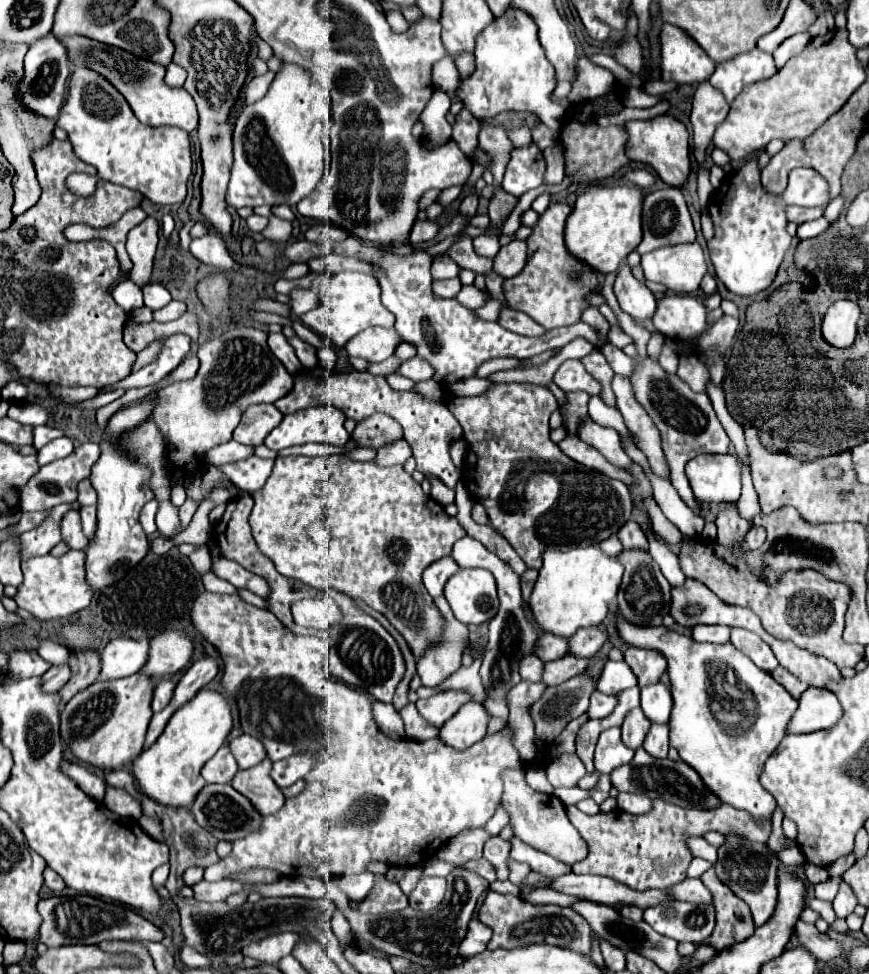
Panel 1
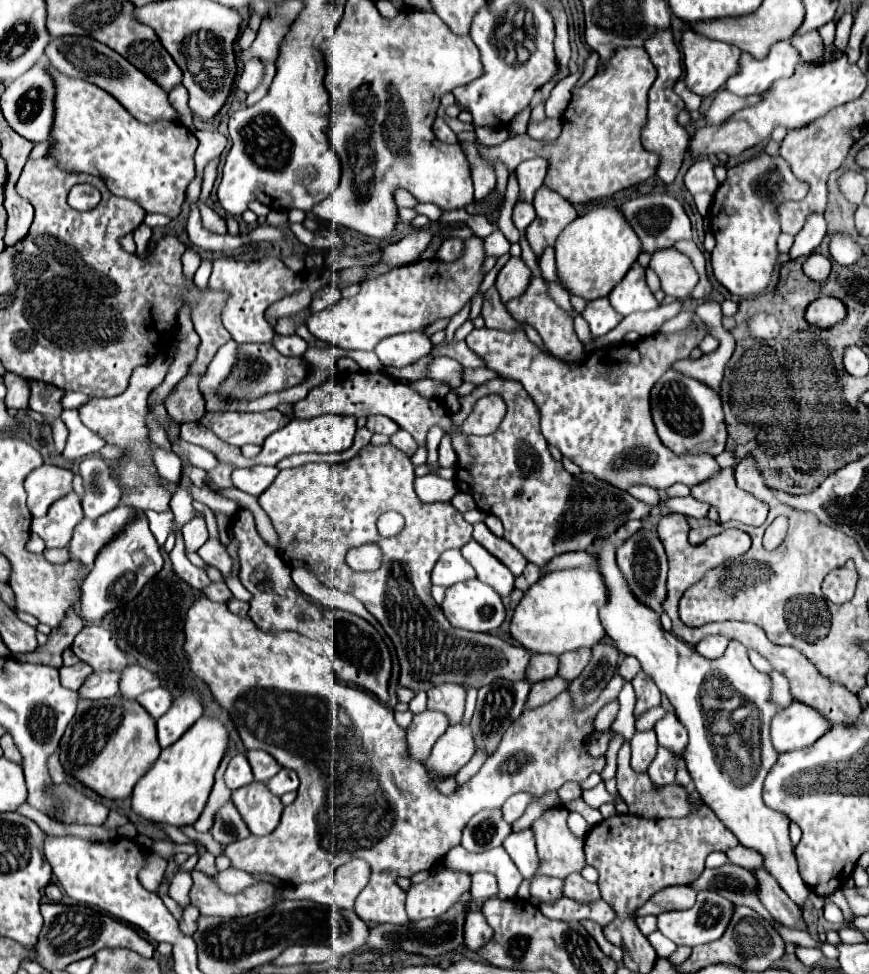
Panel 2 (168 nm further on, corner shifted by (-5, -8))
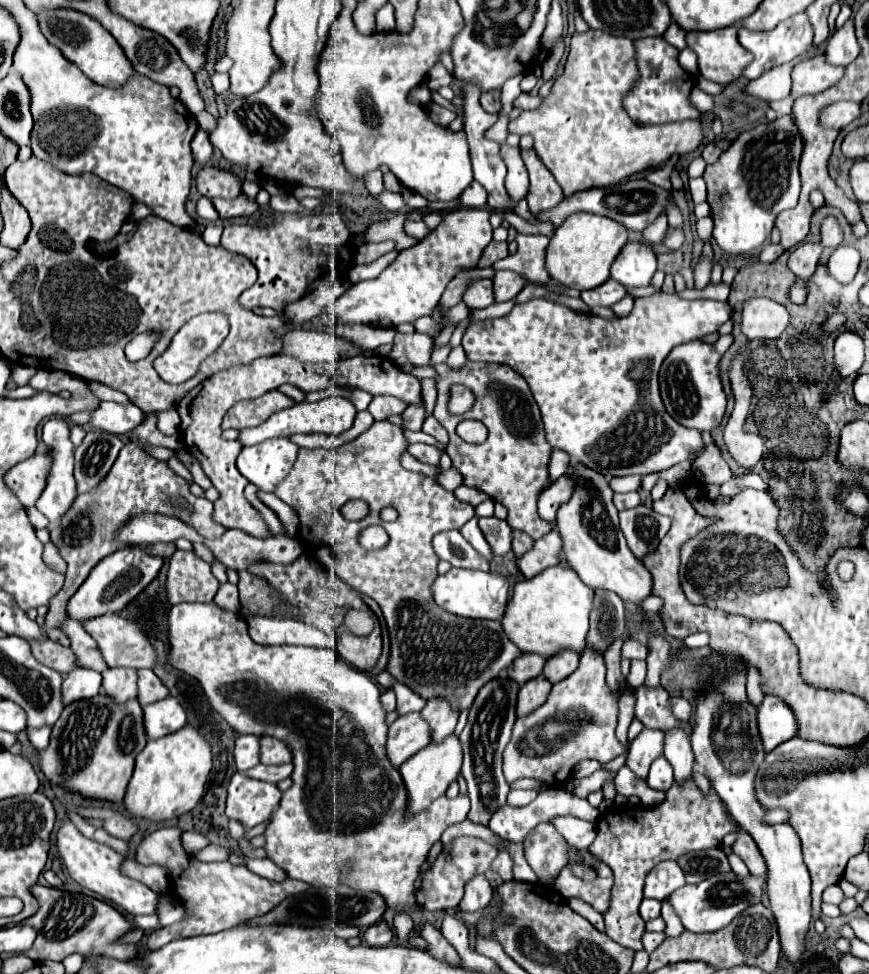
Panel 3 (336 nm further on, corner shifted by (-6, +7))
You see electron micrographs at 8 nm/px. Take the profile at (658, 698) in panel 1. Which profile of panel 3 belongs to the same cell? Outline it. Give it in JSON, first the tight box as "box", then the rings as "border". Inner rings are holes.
{"box":[663,726,695,780],"border":[[[677,726],[677,728],[671,728],[665,732],[663,754],[675,770],[675,780],[691,778],[695,760],[693,760],[693,752],[691,752],[689,732],[685,728]]]}

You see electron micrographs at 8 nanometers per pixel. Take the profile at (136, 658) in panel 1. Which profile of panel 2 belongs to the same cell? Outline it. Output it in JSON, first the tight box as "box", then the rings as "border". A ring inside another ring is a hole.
{"box":[78,671,120,699],"border":[[[94,671],[78,689],[80,699],[110,699],[118,693],[118,681],[120,673],[118,671]]]}

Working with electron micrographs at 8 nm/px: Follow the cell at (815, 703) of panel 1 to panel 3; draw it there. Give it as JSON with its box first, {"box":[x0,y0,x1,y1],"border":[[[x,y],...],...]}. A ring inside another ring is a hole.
{"box":[757,696,797,752],"border":[[[765,696],[757,708],[757,718],[767,752],[797,736],[797,716],[793,708],[789,708],[789,704],[785,704],[785,700],[779,696]]]}

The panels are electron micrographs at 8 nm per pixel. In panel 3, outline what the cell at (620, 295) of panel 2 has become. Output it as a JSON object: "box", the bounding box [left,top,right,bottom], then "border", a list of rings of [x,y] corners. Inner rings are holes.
{"box":[611,244,657,288],"border":[[[627,244],[611,266],[611,278],[625,288],[643,288],[651,284],[657,262],[649,244]]]}

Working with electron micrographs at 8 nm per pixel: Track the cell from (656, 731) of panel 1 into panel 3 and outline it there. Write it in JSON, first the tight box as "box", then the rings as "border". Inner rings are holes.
{"box":[647,756,675,792],"border":[[[659,756],[653,764],[651,764],[651,770],[649,770],[649,776],[647,776],[647,784],[655,790],[663,790],[667,792],[667,788],[675,782],[673,778],[673,768],[671,764],[667,762],[665,756]]]}

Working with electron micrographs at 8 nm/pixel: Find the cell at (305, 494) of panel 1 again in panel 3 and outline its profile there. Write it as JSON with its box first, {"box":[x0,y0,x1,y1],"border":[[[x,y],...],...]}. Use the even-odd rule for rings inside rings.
{"box":[275,410,521,710],"border":[[[363,410],[357,412],[355,424],[341,436],[291,436],[289,440],[302,450],[289,474],[277,484],[275,494],[297,512],[299,540],[327,546],[335,558],[333,568],[339,578],[381,606],[391,636],[387,670],[395,680],[425,700],[429,696],[449,696],[459,710],[465,710],[473,704],[481,684],[509,668],[521,656],[521,650],[507,638],[501,622],[459,618],[433,602],[431,584],[437,578],[439,558],[433,552],[431,540],[443,530],[461,528],[475,512],[471,504],[457,500],[437,480],[405,470],[401,456],[407,452],[409,442],[403,430],[391,422],[373,422],[373,416]],[[353,498],[365,500],[371,508],[369,516],[359,522],[349,522],[341,514],[343,504]],[[387,506],[399,512],[395,522],[381,520],[389,534],[389,544],[375,552],[361,552],[357,544],[361,528],[379,524],[381,510]]]}

